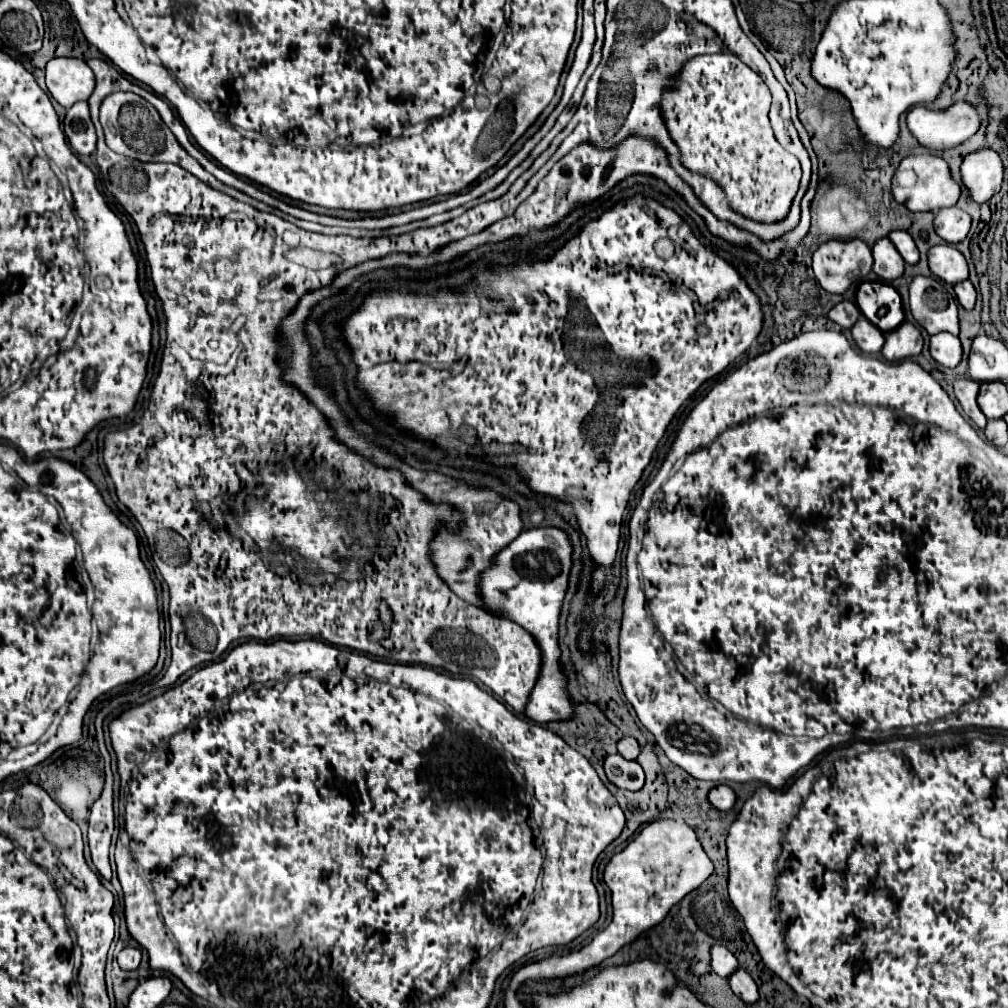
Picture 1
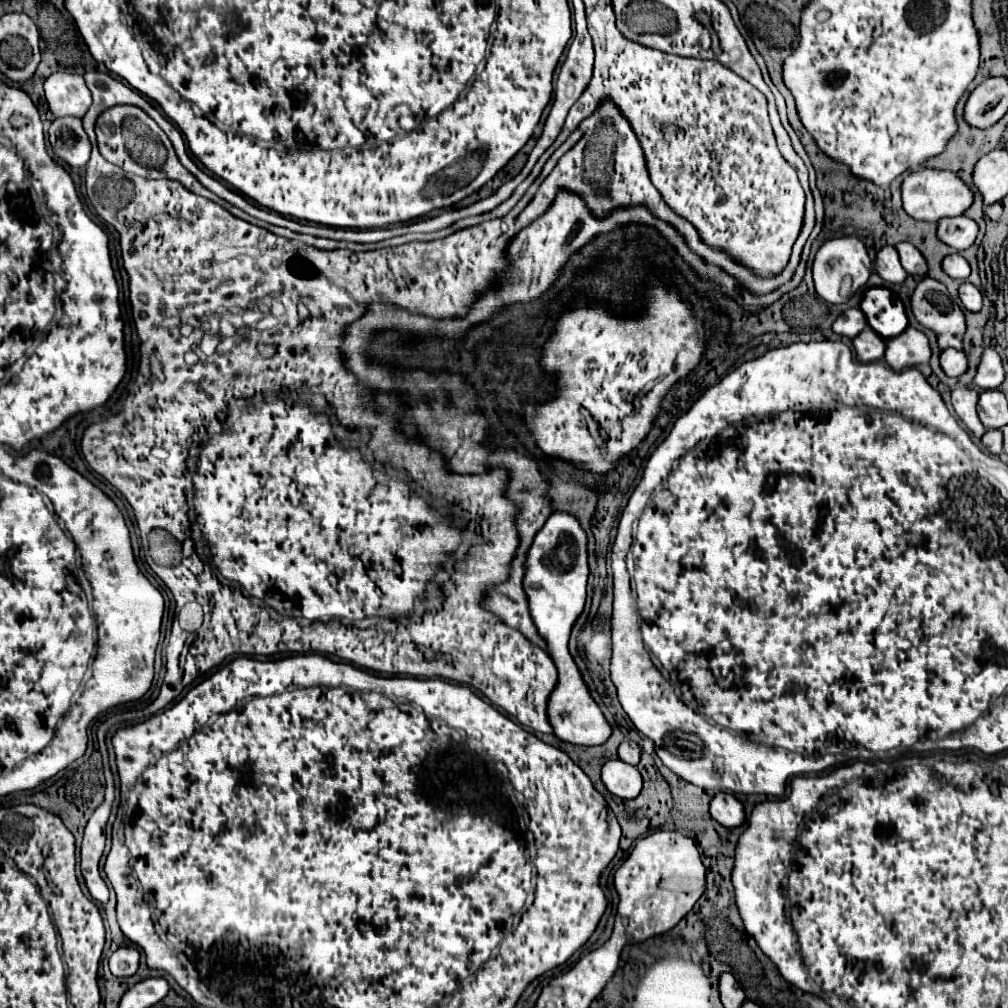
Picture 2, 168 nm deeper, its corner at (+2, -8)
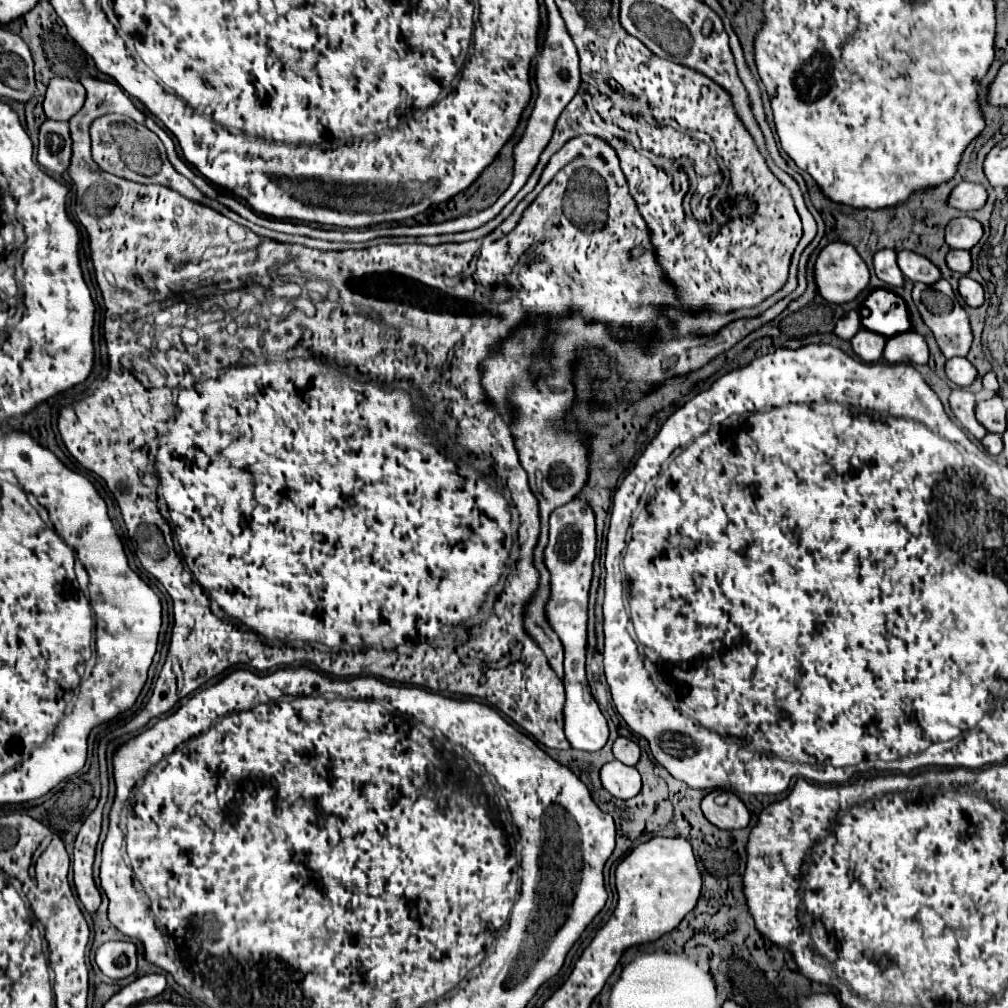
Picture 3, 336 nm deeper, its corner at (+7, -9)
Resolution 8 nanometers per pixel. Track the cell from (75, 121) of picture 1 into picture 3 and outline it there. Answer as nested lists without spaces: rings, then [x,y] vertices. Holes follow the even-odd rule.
[[[45,120],[39,132],[37,162],[51,174],[63,174],[69,168],[73,140],[67,122]]]

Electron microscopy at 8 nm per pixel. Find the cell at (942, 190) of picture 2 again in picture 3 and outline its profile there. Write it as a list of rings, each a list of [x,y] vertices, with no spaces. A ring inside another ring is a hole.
[[[961,182],[949,194],[949,208],[969,212],[969,210],[981,208],[985,204],[985,200],[987,200],[987,192],[983,186],[977,186],[971,182]]]

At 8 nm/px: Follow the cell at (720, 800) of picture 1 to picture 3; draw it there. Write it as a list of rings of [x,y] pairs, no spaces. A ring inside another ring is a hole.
[[[711,792],[703,798],[701,810],[711,824],[715,824],[717,828],[723,828],[723,830],[745,828],[749,824],[749,812],[735,794],[729,794],[729,800],[725,806],[719,806],[719,804],[715,804],[715,794]]]

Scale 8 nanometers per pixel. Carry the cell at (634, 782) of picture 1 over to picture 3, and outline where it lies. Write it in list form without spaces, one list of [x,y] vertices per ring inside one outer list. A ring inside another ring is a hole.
[[[613,760],[601,768],[601,784],[611,796],[629,800],[641,790],[641,776],[633,766],[625,766],[619,760]]]

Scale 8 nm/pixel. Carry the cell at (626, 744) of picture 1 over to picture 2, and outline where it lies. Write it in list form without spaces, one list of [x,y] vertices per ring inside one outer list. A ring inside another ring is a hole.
[[[624,739],[618,747],[618,757],[624,761],[624,763],[630,763],[630,765],[638,765],[640,761],[640,747],[636,741],[630,741],[630,739]]]

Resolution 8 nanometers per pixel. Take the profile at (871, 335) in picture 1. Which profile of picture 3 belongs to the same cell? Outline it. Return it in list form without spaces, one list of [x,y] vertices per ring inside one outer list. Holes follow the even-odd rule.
[[[859,330],[853,336],[851,346],[853,346],[853,352],[861,360],[865,360],[865,362],[877,362],[881,358],[881,354],[883,354],[885,342],[887,342],[885,336],[879,336],[879,334],[869,332],[869,330]]]

